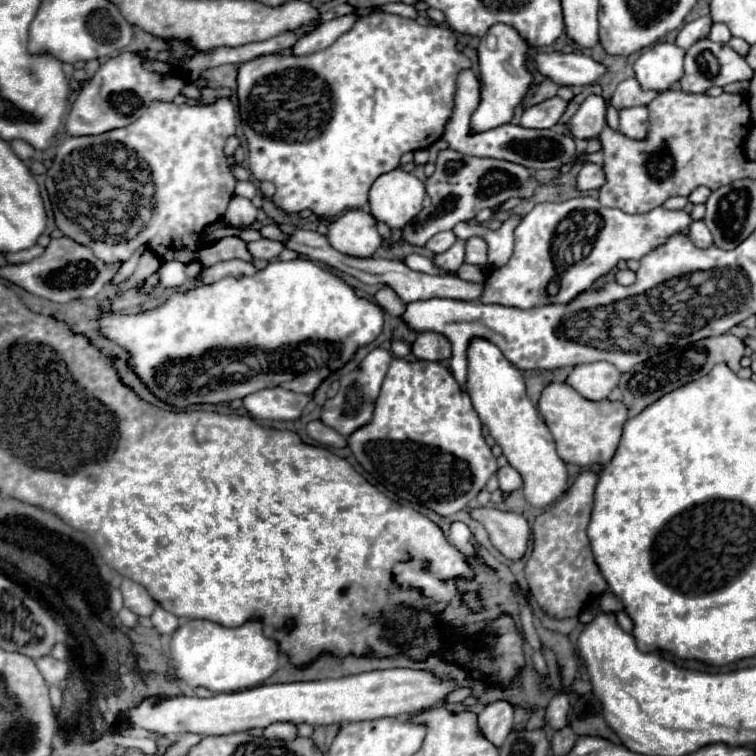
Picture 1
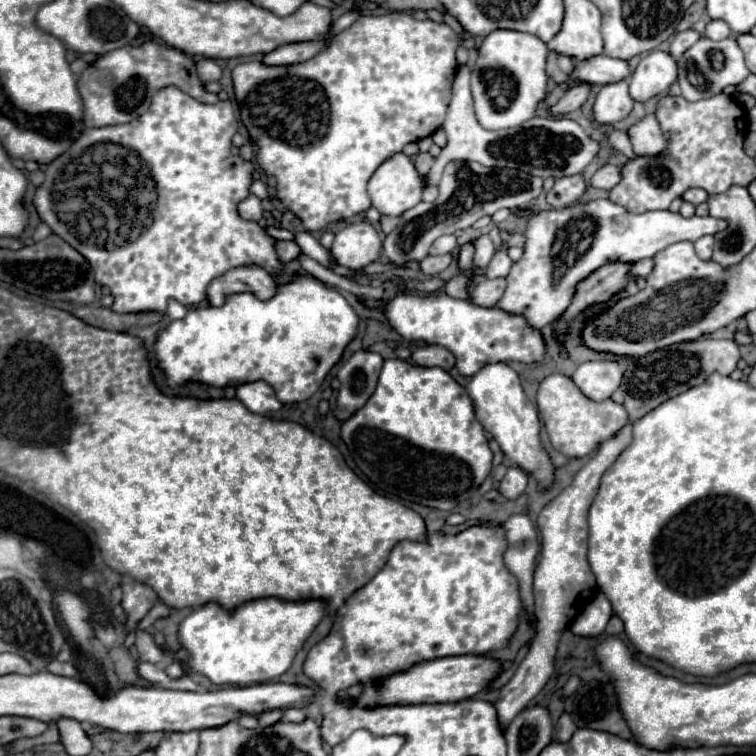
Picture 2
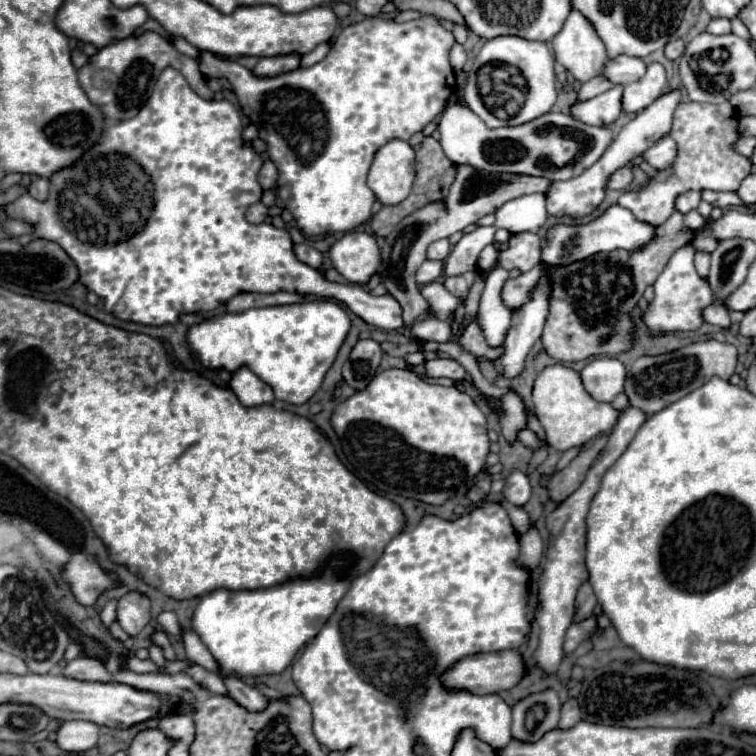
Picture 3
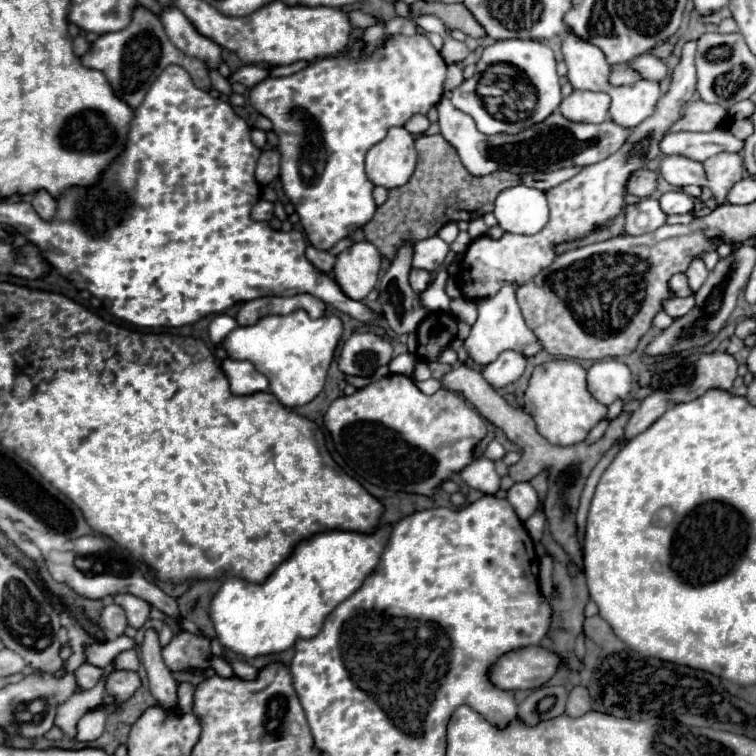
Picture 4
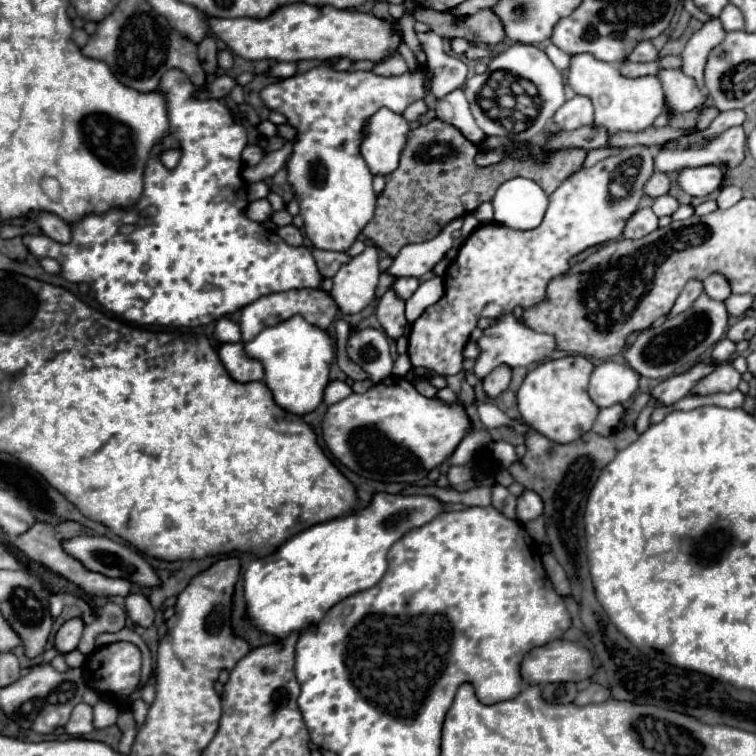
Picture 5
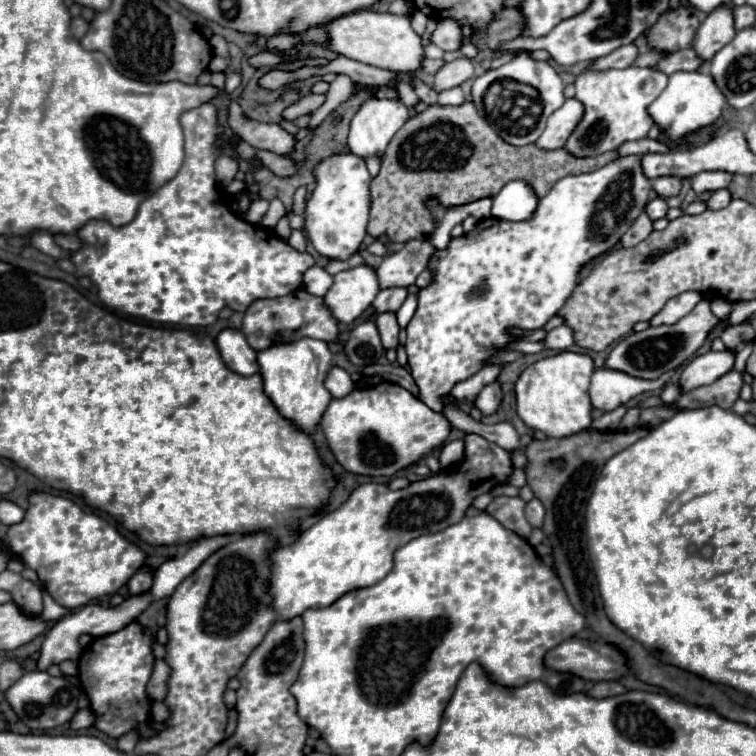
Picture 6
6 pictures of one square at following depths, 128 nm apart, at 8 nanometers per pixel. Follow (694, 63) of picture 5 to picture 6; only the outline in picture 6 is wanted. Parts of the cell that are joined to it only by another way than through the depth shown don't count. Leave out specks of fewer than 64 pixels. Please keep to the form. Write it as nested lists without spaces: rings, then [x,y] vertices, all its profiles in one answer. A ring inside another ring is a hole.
[[[730,6],[716,8],[716,12],[706,16],[706,20],[700,24],[692,42],[692,50],[702,60],[702,66],[698,68],[698,72],[708,72],[708,64],[712,56],[720,48],[724,48],[724,44],[728,44],[728,40],[732,40],[734,34],[736,34],[736,28],[732,28]]]

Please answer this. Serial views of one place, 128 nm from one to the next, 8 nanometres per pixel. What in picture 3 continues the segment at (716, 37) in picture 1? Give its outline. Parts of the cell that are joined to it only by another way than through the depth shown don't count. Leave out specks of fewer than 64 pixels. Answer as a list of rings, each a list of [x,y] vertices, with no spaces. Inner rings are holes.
[[[724,18],[712,20],[712,22],[708,24],[706,32],[710,32],[710,34],[728,34],[728,32],[730,32],[730,20],[724,20]]]

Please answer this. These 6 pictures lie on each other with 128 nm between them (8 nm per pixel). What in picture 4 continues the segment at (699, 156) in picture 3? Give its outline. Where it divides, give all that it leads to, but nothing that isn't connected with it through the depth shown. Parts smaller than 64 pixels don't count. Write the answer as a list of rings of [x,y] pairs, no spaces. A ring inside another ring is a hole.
[[[694,100],[686,106],[684,116],[674,124],[672,132],[710,132],[728,118],[728,110],[720,104]],[[714,154],[702,162],[706,184],[714,198],[722,202],[728,190],[744,178],[744,164],[738,154]],[[644,198],[638,204],[628,204],[624,208],[626,214],[626,234],[638,236],[646,232],[654,232],[666,222],[666,212],[660,208],[656,198]]]

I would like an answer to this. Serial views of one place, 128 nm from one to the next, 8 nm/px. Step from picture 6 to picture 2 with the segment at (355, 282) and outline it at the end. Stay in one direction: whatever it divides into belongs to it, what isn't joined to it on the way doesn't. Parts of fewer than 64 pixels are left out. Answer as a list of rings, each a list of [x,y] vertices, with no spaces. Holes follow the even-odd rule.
[[[352,222],[344,230],[334,234],[334,244],[330,252],[336,256],[338,264],[348,268],[364,268],[378,258],[382,250],[382,240],[376,228],[368,222]]]

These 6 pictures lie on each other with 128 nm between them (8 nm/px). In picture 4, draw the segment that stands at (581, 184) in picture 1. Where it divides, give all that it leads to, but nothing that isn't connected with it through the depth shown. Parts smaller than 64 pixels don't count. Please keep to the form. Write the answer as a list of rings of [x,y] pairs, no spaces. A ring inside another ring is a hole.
[[[638,170],[630,176],[630,182],[628,182],[628,192],[638,196],[638,198],[646,198],[646,196],[652,196],[654,190],[656,190],[656,180],[658,180],[658,172],[652,172],[652,170]]]

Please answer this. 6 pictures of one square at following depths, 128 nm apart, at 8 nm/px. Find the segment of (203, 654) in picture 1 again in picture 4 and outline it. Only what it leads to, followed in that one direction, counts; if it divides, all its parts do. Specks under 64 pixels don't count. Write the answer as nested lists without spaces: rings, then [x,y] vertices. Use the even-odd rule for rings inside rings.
[[[390,528],[378,530],[376,534],[338,532],[338,530],[316,534],[300,542],[292,552],[292,556],[286,562],[282,562],[264,584],[250,584],[240,578],[226,578],[208,606],[208,616],[214,624],[214,632],[222,648],[232,650],[234,654],[250,660],[256,656],[286,652],[300,638],[314,638],[320,632],[326,616],[352,592],[356,592],[360,584],[366,580],[366,576],[376,568],[380,552],[388,538],[388,530]]]

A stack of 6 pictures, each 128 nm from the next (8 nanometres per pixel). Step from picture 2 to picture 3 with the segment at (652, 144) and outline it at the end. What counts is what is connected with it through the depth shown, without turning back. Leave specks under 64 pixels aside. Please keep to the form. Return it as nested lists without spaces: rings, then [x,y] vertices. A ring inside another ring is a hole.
[[[662,136],[652,148],[648,148],[642,158],[654,168],[668,168],[676,156],[676,142],[670,136]]]

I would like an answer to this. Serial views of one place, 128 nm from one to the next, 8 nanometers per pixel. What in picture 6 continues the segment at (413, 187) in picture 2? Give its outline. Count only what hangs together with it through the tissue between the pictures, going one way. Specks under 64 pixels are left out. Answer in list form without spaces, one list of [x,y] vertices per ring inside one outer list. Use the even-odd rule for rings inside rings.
[[[368,98],[354,114],[348,134],[348,148],[360,158],[384,158],[386,146],[410,118],[410,110],[400,100]]]

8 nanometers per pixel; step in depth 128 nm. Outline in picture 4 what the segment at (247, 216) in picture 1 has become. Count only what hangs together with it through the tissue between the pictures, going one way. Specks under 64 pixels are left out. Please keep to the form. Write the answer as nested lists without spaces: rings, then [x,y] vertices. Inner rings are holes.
[[[260,200],[258,204],[254,204],[254,208],[252,208],[252,220],[272,220],[272,216],[274,216],[274,206],[272,206],[272,202],[268,202],[268,200]]]

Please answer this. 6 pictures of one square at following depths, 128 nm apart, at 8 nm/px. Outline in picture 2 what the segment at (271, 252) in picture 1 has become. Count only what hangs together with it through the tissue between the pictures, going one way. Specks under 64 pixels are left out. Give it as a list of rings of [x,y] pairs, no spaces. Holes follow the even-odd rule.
[[[278,240],[278,242],[274,244],[274,248],[276,248],[278,258],[280,258],[280,260],[284,260],[284,262],[294,260],[294,258],[300,254],[298,244],[294,244],[294,242],[284,242],[284,240]]]

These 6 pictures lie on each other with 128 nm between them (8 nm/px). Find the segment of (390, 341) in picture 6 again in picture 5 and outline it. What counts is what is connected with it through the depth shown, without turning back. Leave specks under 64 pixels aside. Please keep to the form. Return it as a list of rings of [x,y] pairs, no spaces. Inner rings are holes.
[[[388,288],[386,294],[380,298],[378,308],[376,308],[376,316],[378,322],[382,324],[382,328],[386,330],[386,334],[394,340],[398,340],[404,330],[406,330],[406,316],[404,316],[404,300],[394,292],[394,288]]]

